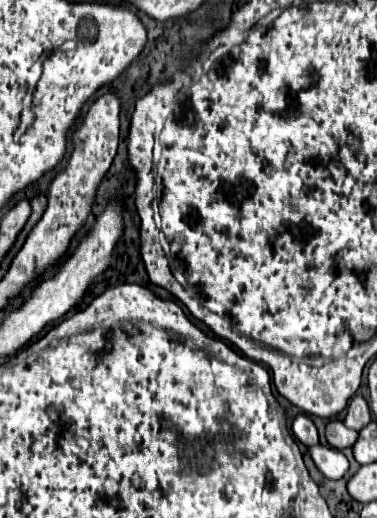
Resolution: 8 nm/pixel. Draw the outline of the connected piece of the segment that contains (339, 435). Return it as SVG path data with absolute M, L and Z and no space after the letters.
M331 420L325 428L325 436L327 436L327 442L337 450L351 448L355 444L355 440L359 438L359 434L351 428L347 428L341 420Z

